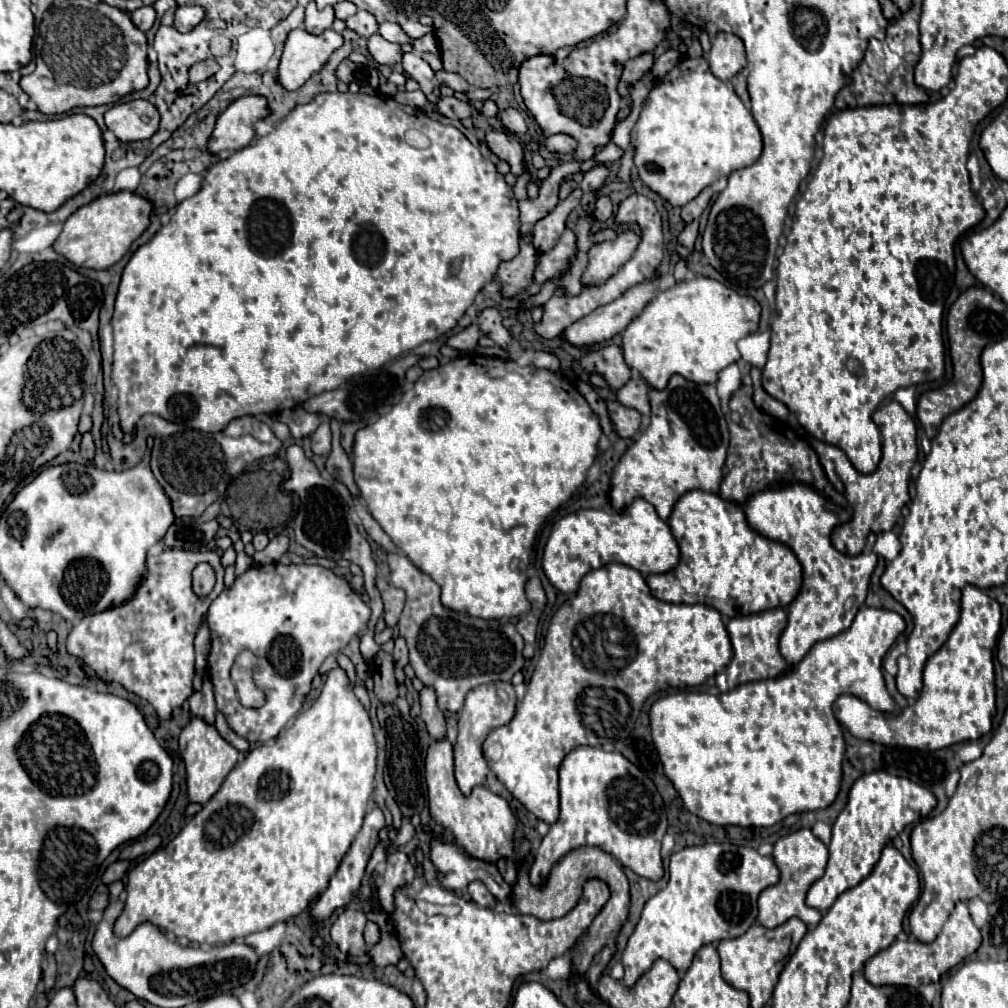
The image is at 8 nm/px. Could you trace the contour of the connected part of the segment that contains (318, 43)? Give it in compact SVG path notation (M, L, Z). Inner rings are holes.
M301 28L291 30L283 44L277 82L285 90L301 88L315 72L323 68L331 52L337 50L341 44L343 36L333 32L331 28L319 36L305 34L305 30Z

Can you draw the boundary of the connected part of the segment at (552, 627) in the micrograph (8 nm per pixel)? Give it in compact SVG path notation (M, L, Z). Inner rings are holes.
M605 564L597 570L591 570L583 576L581 584L579 584L579 590L575 594L575 598L571 598L571 602L567 600L557 612L555 616L551 618L551 624L547 628L547 636L545 636L545 646L541 650L541 656L539 656L539 662L535 666L535 672L527 684L527 694L525 698L519 702L517 706L517 712L513 716L513 720L501 728L495 728L485 744L483 744L483 756L489 764L489 768L497 774L497 778L505 784L505 788L529 810L533 812L539 820L545 820L547 824L553 824L557 822L557 814L559 814L559 784L557 784L557 768L559 764L563 762L563 758L577 746L583 746L587 742L587 734L595 734L601 738L601 742L615 742L615 740L623 740L631 734L633 726L635 726L635 720L641 712L641 706L643 702L653 694L653 692L659 692L659 690L665 690L665 688L687 688L687 686L699 686L703 684L709 676L713 674L719 674L727 668L727 664L731 662L733 658L733 648L731 648L731 642L729 642L729 634L725 630L725 624L721 620L721 614L717 610L713 610L711 606L705 606L705 604L669 604L669 602L661 602L657 600L651 592L649 592L649 586L645 584L645 578L631 566L625 566L625 564Z

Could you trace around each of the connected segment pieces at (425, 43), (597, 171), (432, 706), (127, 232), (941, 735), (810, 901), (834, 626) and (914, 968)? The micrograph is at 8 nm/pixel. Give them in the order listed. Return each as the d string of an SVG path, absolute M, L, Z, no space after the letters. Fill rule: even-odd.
M429 32L429 34L425 34L423 38L415 40L415 42L413 42L413 48L415 48L417 52L433 52L433 54L437 54L437 52L439 52L437 40L435 40L435 36L433 36L431 32Z
M595 166L595 168L591 168L591 170L583 176L579 188L581 188L583 192L587 192L587 190L599 190L599 188L607 182L607 178L609 178L607 168L605 168L605 166Z
M423 688L419 692L419 698L421 698L421 720L425 722L429 736L433 740L445 738L445 730L447 730L447 726L445 726L445 714L437 708L437 700L435 700L433 690Z
M133 192L99 196L67 218L63 232L53 242L53 250L75 264L75 268L107 270L115 262L119 262L127 254L131 244L145 232L145 228L149 226L151 210L151 202Z
M965 586L961 594L961 618L953 632L949 634L947 642L927 660L923 670L923 688L917 702L905 708L901 714L887 714L873 710L867 702L859 700L857 696L843 694L833 702L833 714L855 738L879 742L887 746L907 746L919 750L939 750L951 744L979 740L985 732L991 730L991 718L996 713L996 689L994 671L994 651L997 638L1001 630L1001 608L997 600L989 598L984 590L977 586Z
M875 770L857 778L849 790L849 800L845 808L833 824L829 862L825 874L811 884L805 904L821 912L829 910L829 902L833 902L833 898L837 898L841 890L857 886L857 882L861 882L861 878L865 878L865 874L873 870L887 840L895 838L907 824L915 824L929 816L935 804L935 796L927 788L911 782L909 778L893 776L885 770Z
M791 484L785 488L769 486L759 490L743 502L743 512L753 530L789 546L803 568L801 590L787 608L787 626L779 638L779 652L793 666L793 662L799 662L817 638L833 638L833 634L845 630L845 626L853 622L853 614L863 606L869 578L877 564L877 556L873 554L875 534L867 536L867 544L857 556L847 556L835 550L831 544L831 532L843 522L845 514L807 484Z
M957 902L955 910L951 912L949 920L943 924L941 934L933 942L911 942L911 940L895 940L889 948L877 952L873 958L865 962L865 978L873 986L883 984L897 984L897 986L921 986L929 982L939 982L945 972L955 968L959 962L963 962L967 956L971 956L981 944L981 932L973 924L971 914L967 910L965 902Z

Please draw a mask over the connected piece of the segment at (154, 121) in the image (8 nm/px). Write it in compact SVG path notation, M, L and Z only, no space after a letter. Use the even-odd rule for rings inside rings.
M129 100L105 112L107 128L123 142L147 140L159 128L159 112L151 100Z

